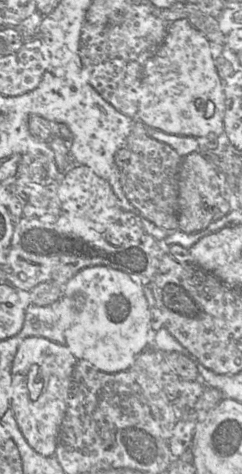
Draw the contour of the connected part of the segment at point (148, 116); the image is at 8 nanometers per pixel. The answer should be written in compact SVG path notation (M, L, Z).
M178 19L168 25L165 38L156 51L146 61L141 79L140 87L140 101L139 108L136 114L136 121L141 123L150 137L168 144L171 146L181 157L186 157L188 154L198 152L207 160L214 160L216 154L215 149L207 148L203 145L203 140L208 140L212 136L217 136L219 144L219 135L224 132L224 112L225 112L225 95L223 92L223 80L219 77L213 59L213 45L206 38L206 36L197 30L188 19Z

